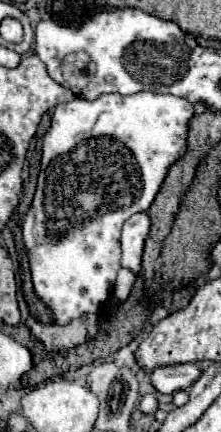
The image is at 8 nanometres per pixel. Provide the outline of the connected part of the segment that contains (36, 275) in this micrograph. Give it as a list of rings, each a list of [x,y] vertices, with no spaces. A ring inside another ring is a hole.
[[[137,92],[137,94],[131,94],[131,96],[103,94],[93,102],[75,98],[73,102],[59,104],[55,108],[55,112],[51,116],[51,128],[47,130],[47,134],[43,137],[37,192],[35,192],[31,208],[25,214],[25,220],[23,220],[21,228],[23,228],[23,242],[25,242],[25,248],[27,248],[27,254],[29,254],[29,270],[31,270],[31,280],[33,280],[35,294],[51,308],[57,324],[69,324],[69,322],[85,316],[87,318],[87,338],[93,338],[99,332],[101,310],[111,300],[111,290],[113,290],[113,284],[115,284],[115,276],[121,268],[121,264],[119,264],[119,260],[121,260],[121,246],[119,246],[121,226],[131,214],[149,210],[149,206],[155,200],[155,196],[157,196],[171,164],[175,164],[187,150],[187,124],[193,118],[193,114],[195,114],[193,104],[187,102],[185,98],[177,98],[177,96],[171,96],[171,94],[153,94],[153,92]]]

